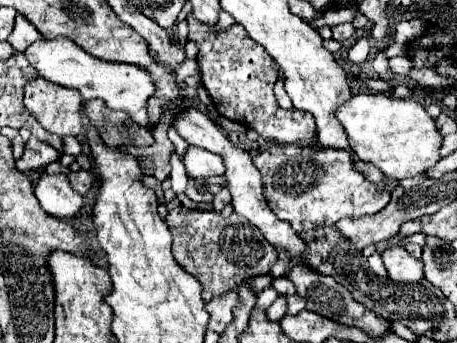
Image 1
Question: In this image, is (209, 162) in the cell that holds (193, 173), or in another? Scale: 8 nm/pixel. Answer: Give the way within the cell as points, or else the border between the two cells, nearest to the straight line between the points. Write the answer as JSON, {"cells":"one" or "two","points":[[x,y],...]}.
{"cells":"one","points":[[201,167]]}

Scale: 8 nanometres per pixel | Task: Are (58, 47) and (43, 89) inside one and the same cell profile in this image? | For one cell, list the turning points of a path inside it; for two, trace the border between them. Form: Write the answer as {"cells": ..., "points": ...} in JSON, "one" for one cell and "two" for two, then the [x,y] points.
{"cells":"two","points":[[38,75],[41,78],[45,78],[45,80],[49,80],[49,82],[78,90],[84,101]]}

